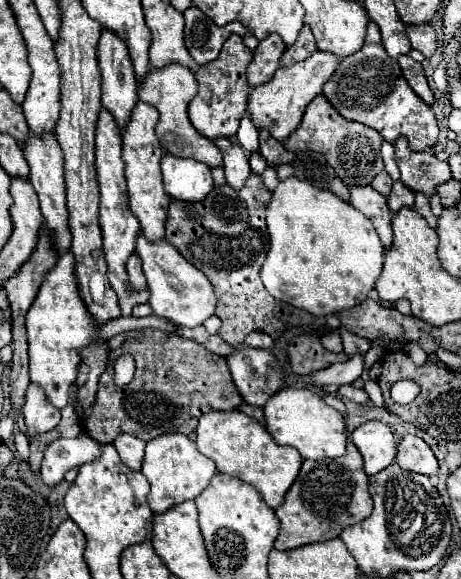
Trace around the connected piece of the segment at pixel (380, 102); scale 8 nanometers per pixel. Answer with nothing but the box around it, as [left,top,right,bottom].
[323,19,439,151]

